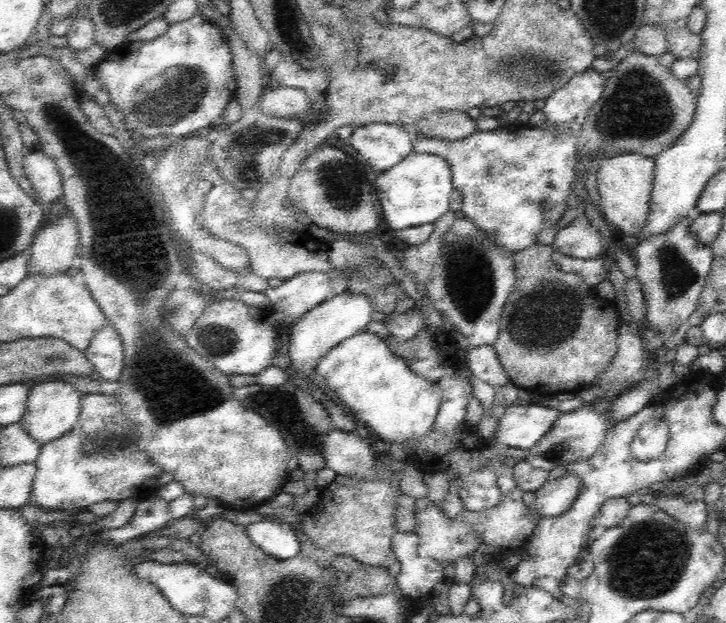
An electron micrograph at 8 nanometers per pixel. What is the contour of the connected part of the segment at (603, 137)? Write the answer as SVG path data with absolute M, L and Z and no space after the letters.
M635 50L624 59L616 61L613 70L614 74L607 79L602 96L589 108L586 120L583 122L576 143L578 155L580 158L586 158L602 154L598 160L606 152L610 156L634 153L655 158L676 144L676 140L690 128L696 114L698 93L688 89L685 81L675 78L670 67L662 67L655 56L648 56Z

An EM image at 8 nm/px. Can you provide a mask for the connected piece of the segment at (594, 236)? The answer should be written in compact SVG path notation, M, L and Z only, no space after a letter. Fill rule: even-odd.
M580 212L568 226L558 230L552 246L568 256L591 259L604 255L608 237L592 226L585 213Z

